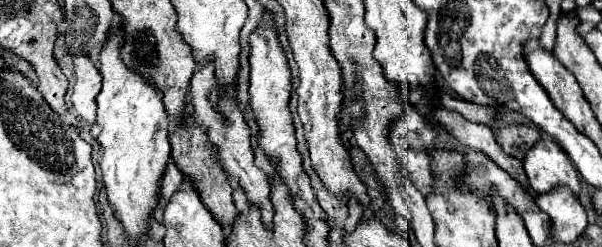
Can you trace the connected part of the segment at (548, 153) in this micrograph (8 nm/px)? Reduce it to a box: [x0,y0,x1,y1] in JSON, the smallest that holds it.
[523,137,581,195]

